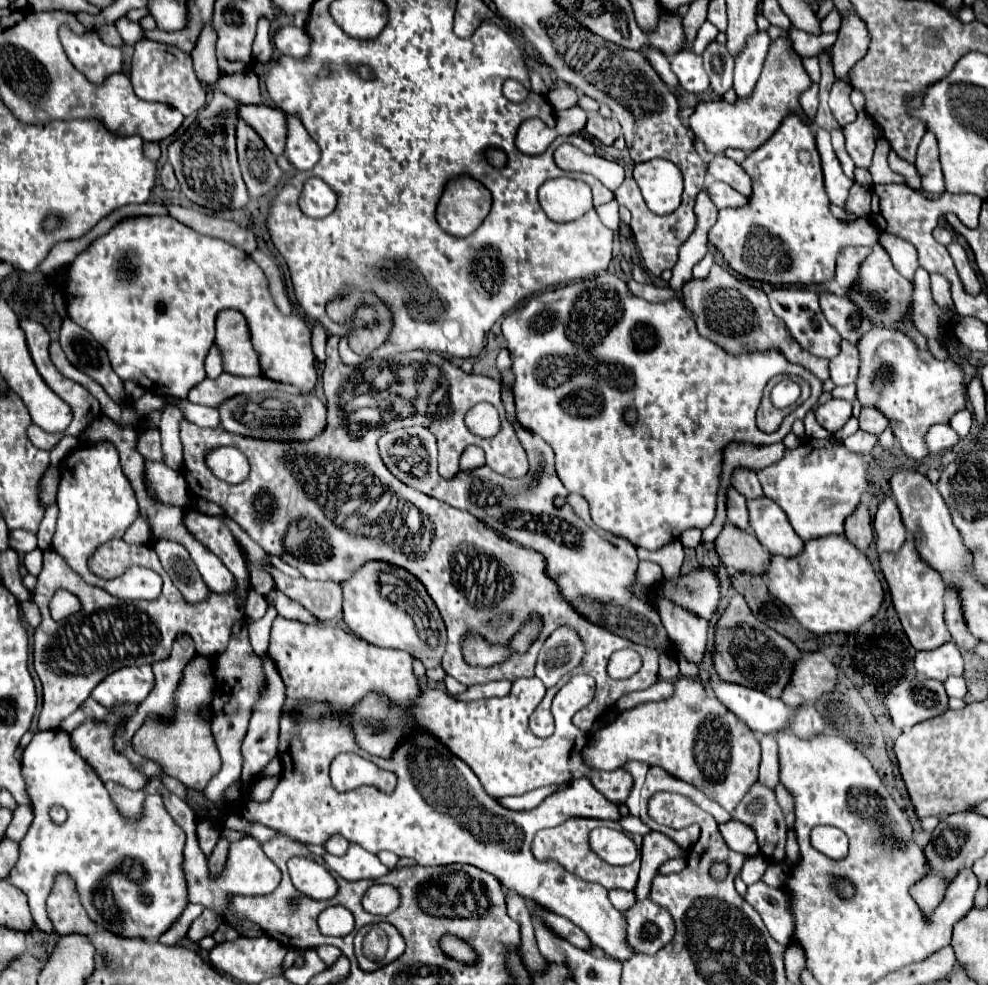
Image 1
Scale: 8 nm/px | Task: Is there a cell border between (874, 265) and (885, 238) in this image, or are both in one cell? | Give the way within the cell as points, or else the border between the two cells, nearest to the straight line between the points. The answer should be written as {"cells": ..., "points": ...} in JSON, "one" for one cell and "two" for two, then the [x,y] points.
{"cells":"two","points":[[878,242],[890,255],[890,259],[897,272],[906,277],[907,280],[913,280]]}

